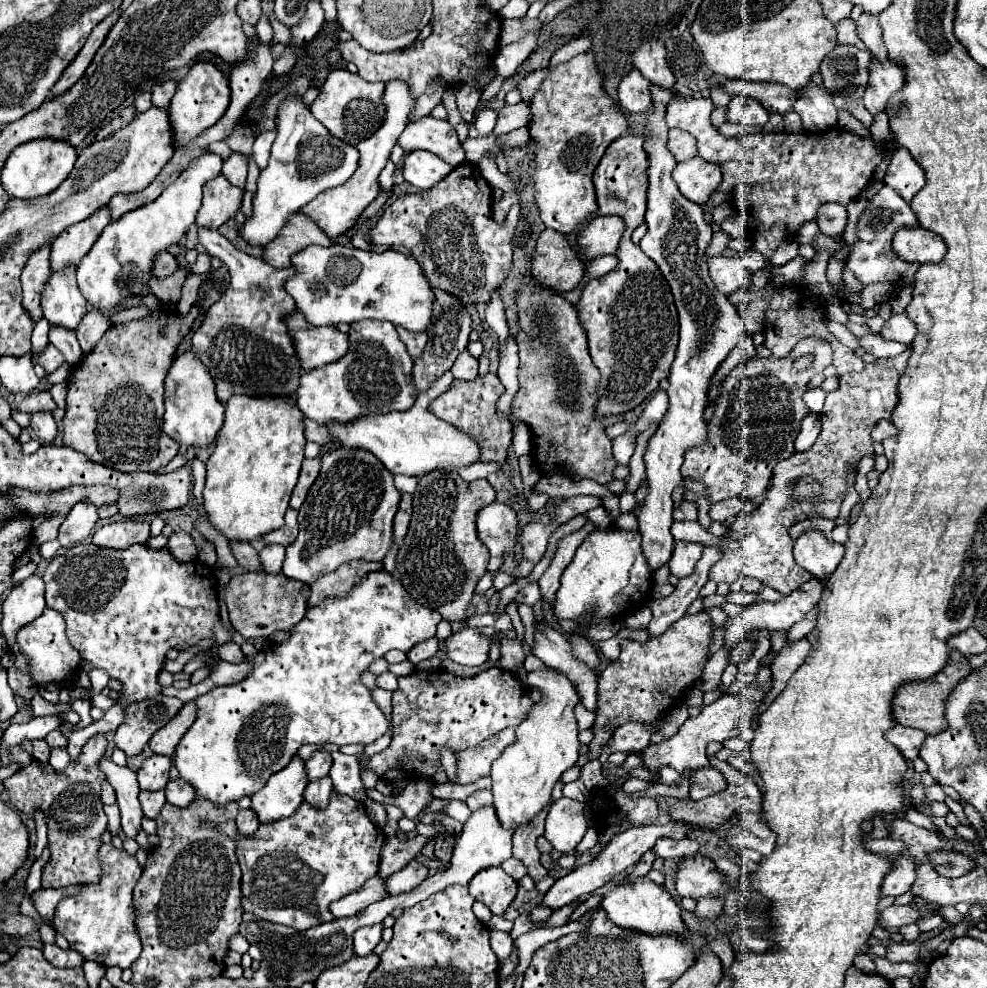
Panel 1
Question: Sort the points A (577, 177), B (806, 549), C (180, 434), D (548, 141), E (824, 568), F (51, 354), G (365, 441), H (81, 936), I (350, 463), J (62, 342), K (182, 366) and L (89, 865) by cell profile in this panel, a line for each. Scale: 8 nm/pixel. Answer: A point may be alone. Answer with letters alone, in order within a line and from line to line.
A D
B E
C K
F
G
H
I
J
L

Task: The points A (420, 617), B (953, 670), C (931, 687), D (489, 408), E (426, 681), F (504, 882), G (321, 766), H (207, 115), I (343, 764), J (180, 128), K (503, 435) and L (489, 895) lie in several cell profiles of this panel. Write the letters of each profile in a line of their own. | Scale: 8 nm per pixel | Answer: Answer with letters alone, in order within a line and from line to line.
A
B C
D K
E
F L
G
H J
I

